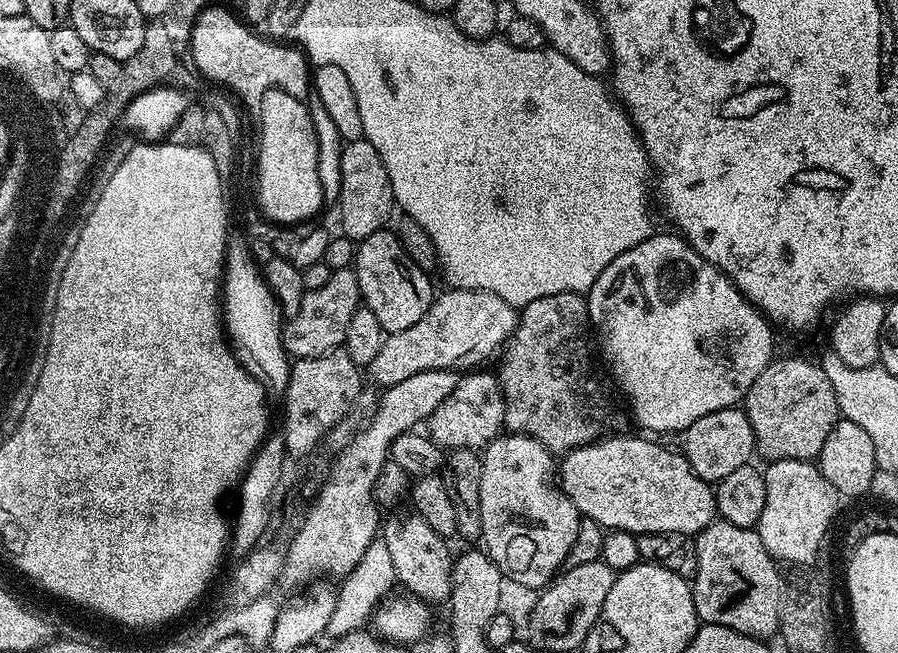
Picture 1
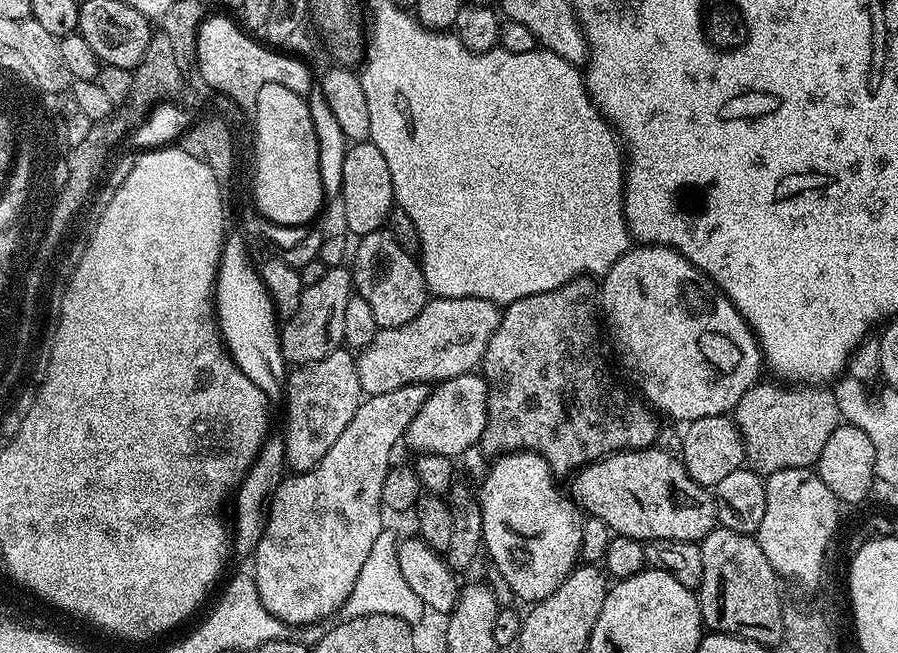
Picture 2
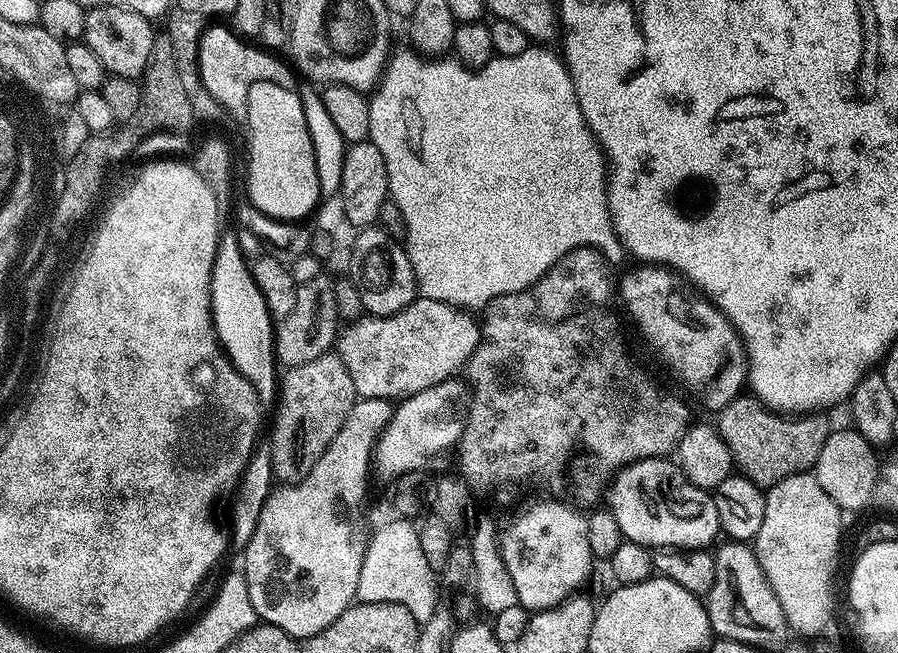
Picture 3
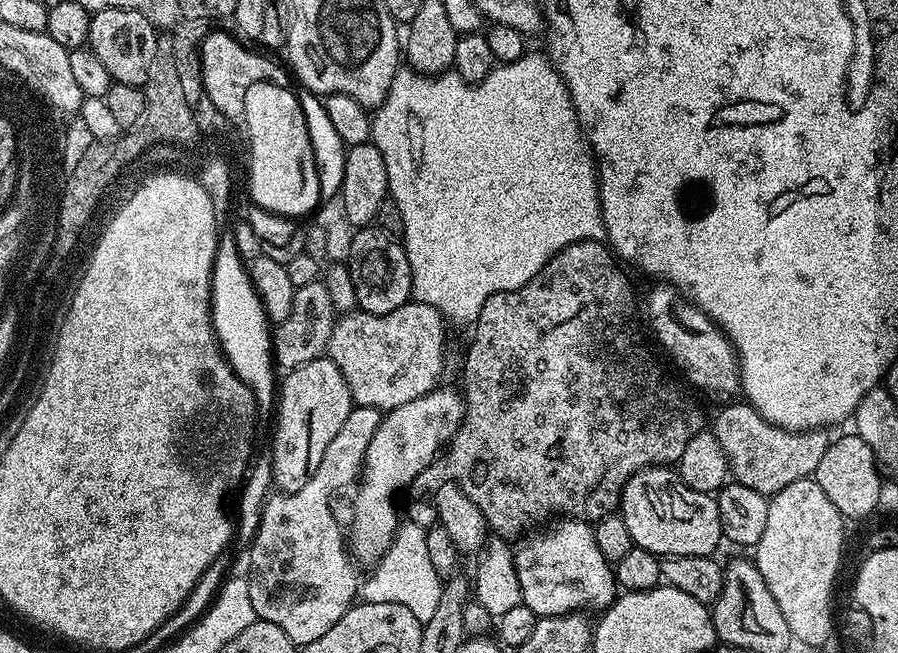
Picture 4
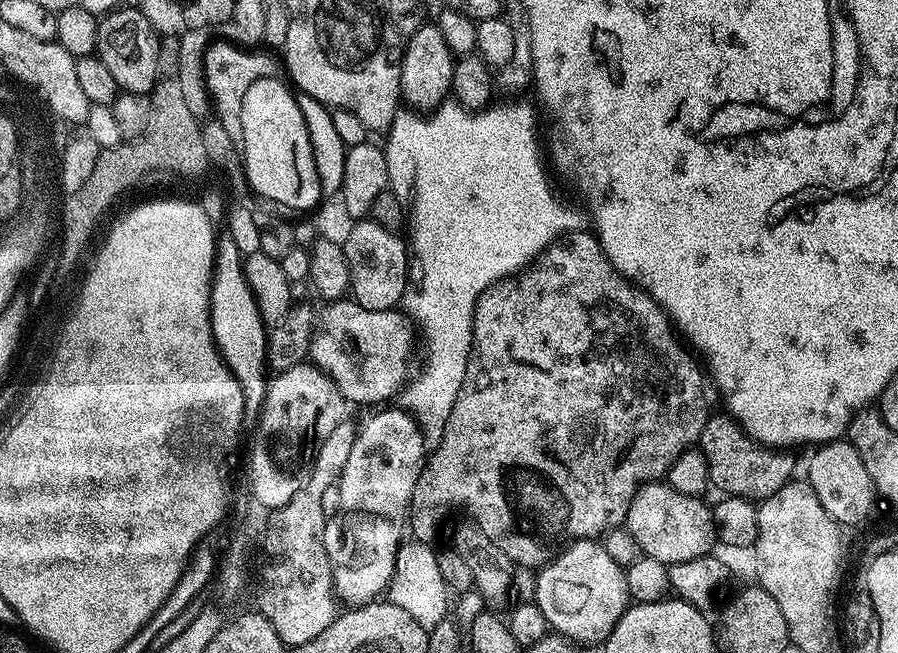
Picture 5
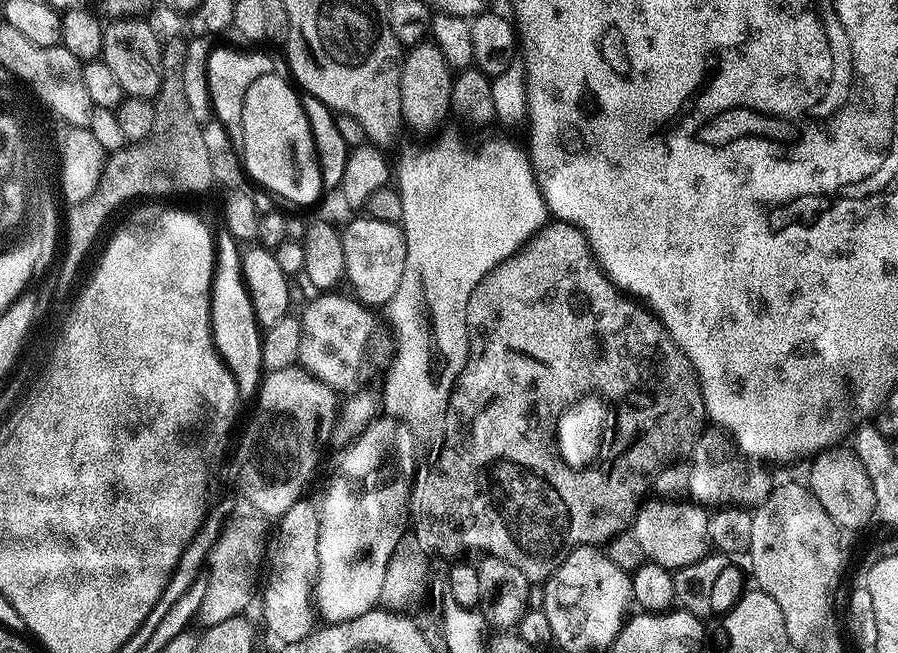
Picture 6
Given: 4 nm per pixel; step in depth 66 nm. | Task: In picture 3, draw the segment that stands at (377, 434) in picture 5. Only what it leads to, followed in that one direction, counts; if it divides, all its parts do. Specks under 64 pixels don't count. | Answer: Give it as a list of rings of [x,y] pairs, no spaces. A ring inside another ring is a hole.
[[[460,378],[443,380],[418,394],[403,397],[395,407],[392,421],[376,444],[375,463],[388,478],[407,472],[420,472],[427,460],[434,459],[447,448],[455,449],[459,445],[464,427],[468,425],[469,403],[469,385]]]

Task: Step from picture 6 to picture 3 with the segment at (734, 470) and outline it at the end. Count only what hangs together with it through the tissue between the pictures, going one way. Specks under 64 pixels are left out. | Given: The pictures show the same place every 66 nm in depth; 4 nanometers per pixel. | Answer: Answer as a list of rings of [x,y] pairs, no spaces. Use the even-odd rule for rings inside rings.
[[[755,394],[735,396],[725,408],[719,409],[718,416],[720,436],[730,446],[732,463],[738,469],[739,475],[752,480],[763,490],[773,488],[778,482],[782,482],[782,478],[815,469],[818,454],[822,454],[822,442],[826,442],[830,431],[828,420],[824,417],[827,415],[781,414],[769,408]]]

